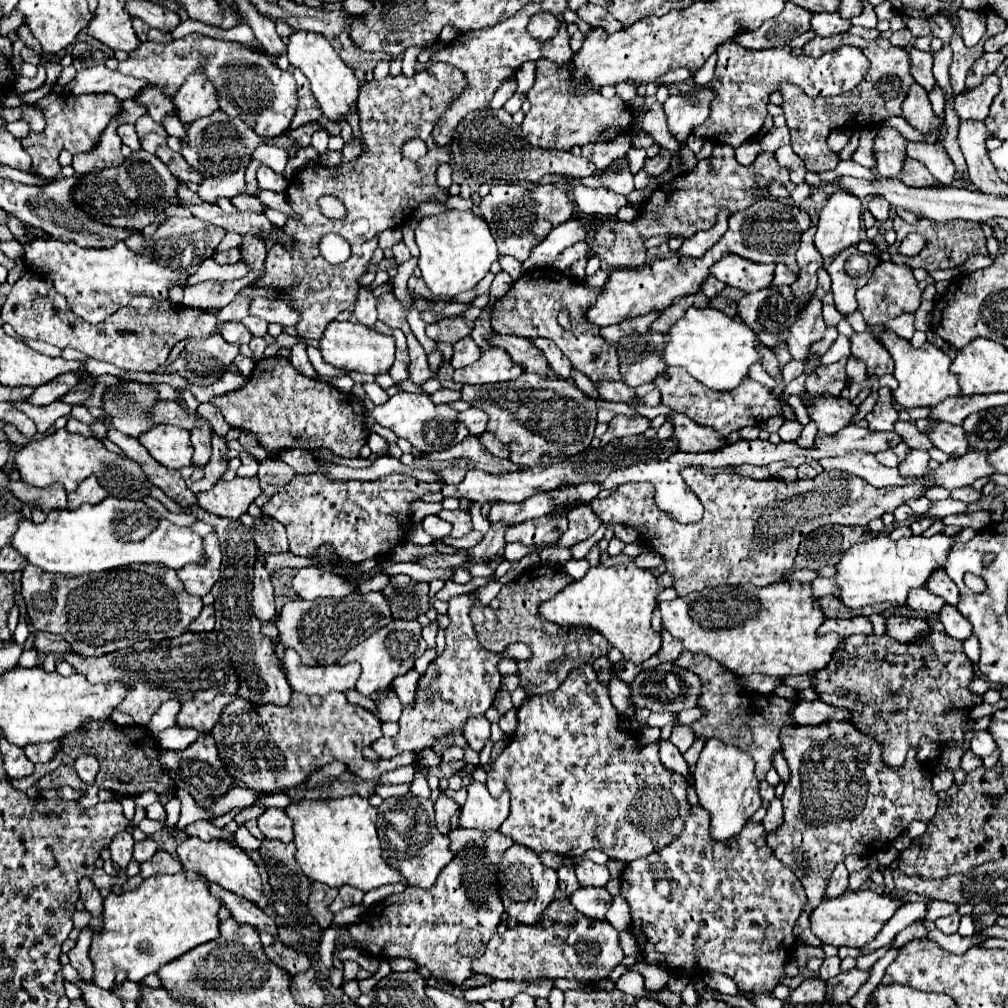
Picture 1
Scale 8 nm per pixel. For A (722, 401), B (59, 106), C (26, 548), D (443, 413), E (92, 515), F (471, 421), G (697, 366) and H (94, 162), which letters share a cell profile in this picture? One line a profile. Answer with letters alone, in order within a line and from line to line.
A
B
C E
D
F
G
H

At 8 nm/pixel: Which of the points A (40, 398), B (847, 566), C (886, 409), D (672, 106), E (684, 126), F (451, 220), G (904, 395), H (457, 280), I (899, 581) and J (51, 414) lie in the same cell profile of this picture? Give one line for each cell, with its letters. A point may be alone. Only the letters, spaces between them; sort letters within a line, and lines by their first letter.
A
B I
C
D E
F H
G
J

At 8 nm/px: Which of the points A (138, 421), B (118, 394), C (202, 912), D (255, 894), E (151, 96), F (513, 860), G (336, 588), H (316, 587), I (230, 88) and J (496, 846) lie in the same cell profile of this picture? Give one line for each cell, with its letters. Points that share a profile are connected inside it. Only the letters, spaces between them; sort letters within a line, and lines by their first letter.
A B
C
D
E
F
G H
I
J

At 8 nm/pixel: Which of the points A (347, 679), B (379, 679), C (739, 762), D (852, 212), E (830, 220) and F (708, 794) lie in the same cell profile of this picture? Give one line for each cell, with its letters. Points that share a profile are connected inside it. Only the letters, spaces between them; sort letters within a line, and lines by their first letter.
A
B
C F
D E

